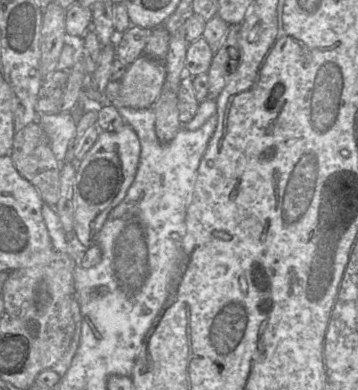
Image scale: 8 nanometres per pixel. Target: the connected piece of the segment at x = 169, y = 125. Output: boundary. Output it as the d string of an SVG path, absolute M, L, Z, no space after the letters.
M163 90L153 109L156 113L156 136L160 143L168 143L182 126L179 121L177 93Z

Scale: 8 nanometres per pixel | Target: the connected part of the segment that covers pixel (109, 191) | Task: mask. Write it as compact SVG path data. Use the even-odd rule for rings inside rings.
M124 124L117 132L102 131L93 147L78 163L73 191L74 233L84 247L96 243L96 236L109 213L126 196L137 173L140 153L141 145L136 132Z

